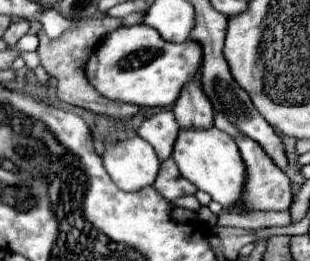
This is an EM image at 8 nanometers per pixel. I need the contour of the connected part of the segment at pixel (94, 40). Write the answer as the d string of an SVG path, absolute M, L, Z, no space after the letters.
M99 17L99 19L81 19L75 29L67 31L63 37L59 39L49 39L45 35L45 31L39 31L39 57L41 57L41 65L47 69L49 75L57 77L57 97L63 103L69 105L77 105L83 109L89 109L93 113L103 113L109 117L117 117L117 119L129 119L139 111L139 105L131 105L131 103L123 103L123 101L111 101L107 97L103 97L99 91L95 91L95 87L87 81L85 75L85 65L89 61L89 55L95 51L95 47L115 29L123 27L123 19L121 17Z

